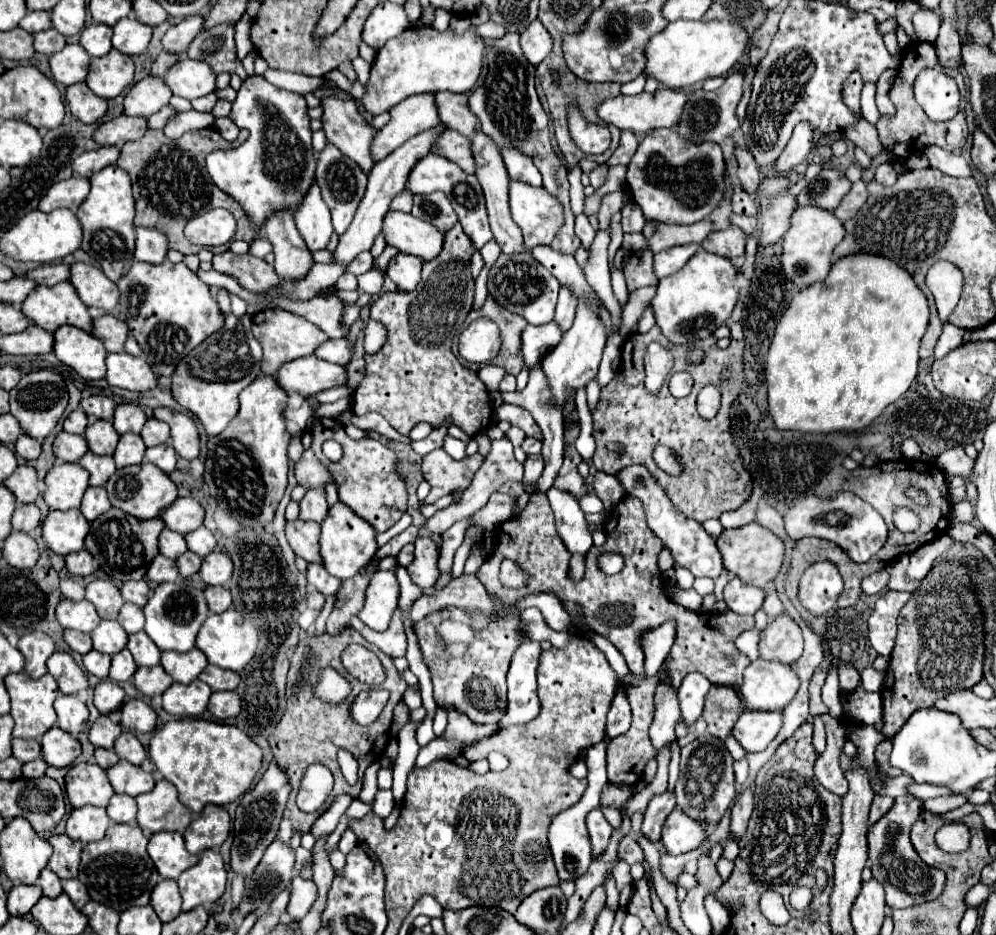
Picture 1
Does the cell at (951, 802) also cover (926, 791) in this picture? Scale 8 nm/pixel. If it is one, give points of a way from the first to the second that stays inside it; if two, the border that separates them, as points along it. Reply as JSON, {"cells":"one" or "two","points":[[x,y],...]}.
{"cells":"two","points":[[923,801],[932,798],[942,796],[948,797],[953,795]]}

